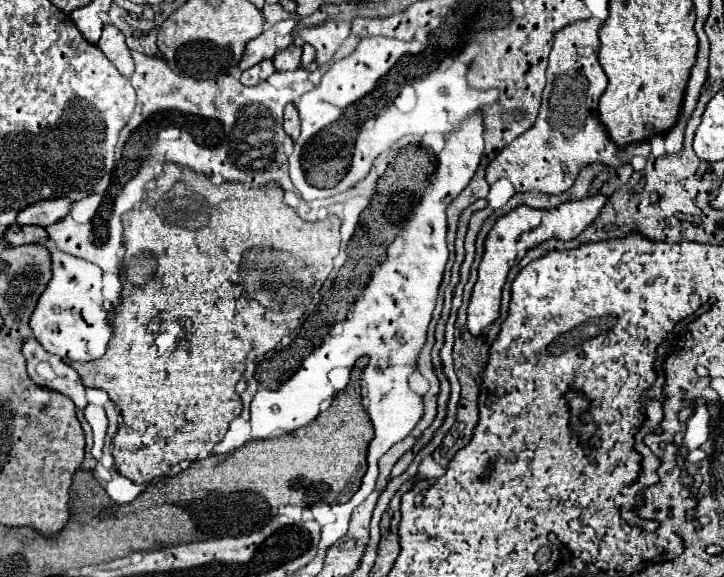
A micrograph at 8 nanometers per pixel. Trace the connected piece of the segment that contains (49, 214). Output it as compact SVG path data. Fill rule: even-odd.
M47 198L47 200L35 202L17 214L17 224L46 228L65 218L71 210L71 204L73 202L69 198Z

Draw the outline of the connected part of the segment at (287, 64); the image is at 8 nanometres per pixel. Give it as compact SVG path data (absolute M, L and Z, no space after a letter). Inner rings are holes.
M287 46L285 50L281 50L279 54L275 54L273 58L273 66L275 70L283 72L283 70L297 70L301 64L301 48L297 46Z

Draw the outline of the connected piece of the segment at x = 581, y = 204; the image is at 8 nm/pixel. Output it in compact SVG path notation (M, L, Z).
M597 194L597 196L587 196L583 200L569 200L563 202L555 208L527 208L519 206L505 216L501 216L495 226L489 230L485 238L485 254L479 264L479 278L473 286L473 294L469 300L467 308L467 328L471 334L481 334L491 322L499 318L499 304L501 304L501 288L505 284L507 272L525 256L529 248L533 248L539 242L545 242L549 238L561 238L561 240L571 240L579 236L601 212L605 206L607 198Z

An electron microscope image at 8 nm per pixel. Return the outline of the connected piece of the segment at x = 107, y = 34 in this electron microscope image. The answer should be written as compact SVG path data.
M111 24L103 26L101 40L97 42L97 48L113 62L113 66L123 74L131 76L133 74L133 58L129 54L129 48L125 46L125 36Z

